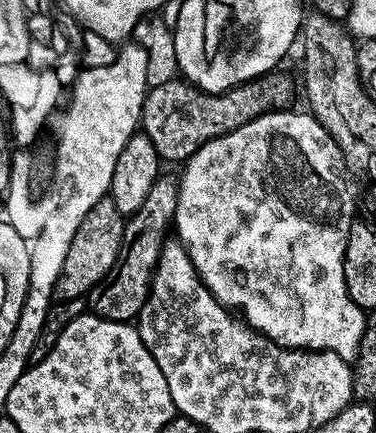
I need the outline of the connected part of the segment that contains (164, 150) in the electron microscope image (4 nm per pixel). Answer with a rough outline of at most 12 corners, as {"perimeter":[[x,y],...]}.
{"perimeter":[[263,74],[222,94],[149,87],[141,133],[163,163],[287,109],[294,82]]}

